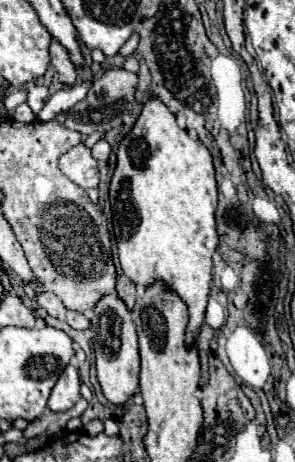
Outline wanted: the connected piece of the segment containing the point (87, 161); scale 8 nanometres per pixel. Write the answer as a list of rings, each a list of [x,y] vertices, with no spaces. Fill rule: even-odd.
[[[84,144],[70,148],[60,158],[60,170],[84,190],[98,186],[98,162],[92,158],[90,150]]]

